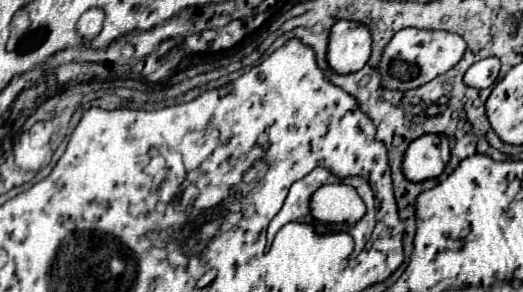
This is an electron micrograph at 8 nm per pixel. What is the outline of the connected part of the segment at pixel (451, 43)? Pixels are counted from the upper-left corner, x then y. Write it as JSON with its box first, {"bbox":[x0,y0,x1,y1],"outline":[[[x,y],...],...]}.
{"bbox":[379,28,467,92],"outline":[[[403,28],[389,40],[389,44],[383,50],[383,56],[379,62],[381,84],[389,90],[401,90],[401,92],[419,88],[431,82],[435,76],[441,76],[447,70],[451,70],[461,60],[465,50],[467,50],[467,44],[459,34],[439,32],[439,30]]]}

